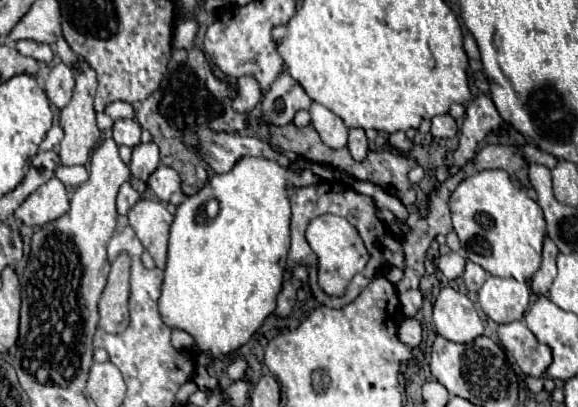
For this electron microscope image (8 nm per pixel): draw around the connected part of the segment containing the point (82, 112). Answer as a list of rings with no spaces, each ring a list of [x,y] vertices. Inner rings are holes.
[[[79,58],[77,64],[73,64],[75,70],[75,90],[73,90],[73,98],[71,102],[61,110],[61,126],[65,132],[65,138],[59,144],[59,156],[61,156],[61,164],[87,164],[91,150],[97,146],[99,142],[99,128],[95,124],[95,110],[93,110],[93,98],[95,98],[95,90],[97,90],[97,76],[95,70],[83,60]]]

